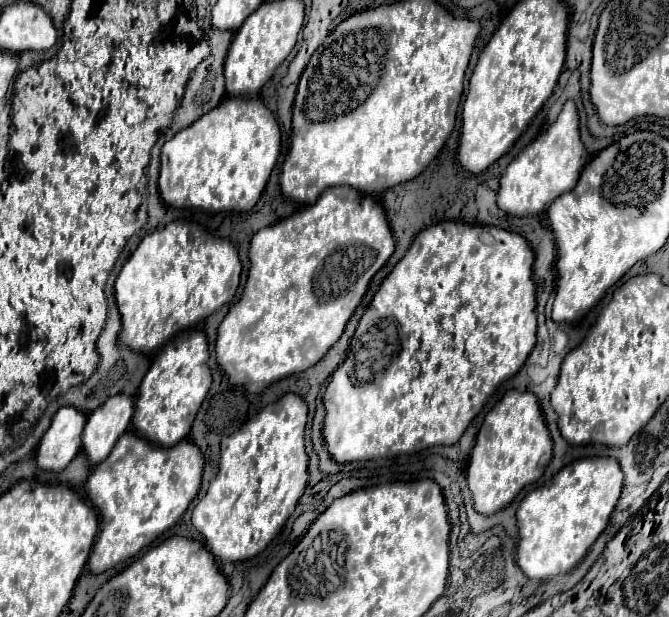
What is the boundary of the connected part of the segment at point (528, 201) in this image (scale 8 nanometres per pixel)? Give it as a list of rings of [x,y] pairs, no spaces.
[[[568,101],[558,115],[556,123],[552,123],[542,135],[538,135],[504,171],[500,179],[498,191],[498,207],[516,217],[538,215],[542,213],[558,195],[574,189],[580,171],[586,165],[586,151],[580,141],[578,129],[578,113],[572,101]]]

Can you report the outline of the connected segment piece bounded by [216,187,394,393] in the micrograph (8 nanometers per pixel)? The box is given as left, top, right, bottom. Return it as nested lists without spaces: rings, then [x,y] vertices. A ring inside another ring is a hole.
[[[330,187],[320,199],[294,215],[260,229],[250,241],[250,271],[238,303],[230,307],[218,327],[216,361],[232,385],[262,393],[270,383],[316,365],[340,339],[374,273],[394,253],[394,237],[382,207],[350,187]]]

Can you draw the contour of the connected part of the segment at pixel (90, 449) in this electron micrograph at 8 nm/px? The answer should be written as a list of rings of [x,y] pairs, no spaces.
[[[128,395],[110,397],[110,401],[88,415],[82,433],[82,449],[92,465],[98,465],[110,455],[110,449],[116,445],[118,437],[126,433],[132,415],[134,401]]]

